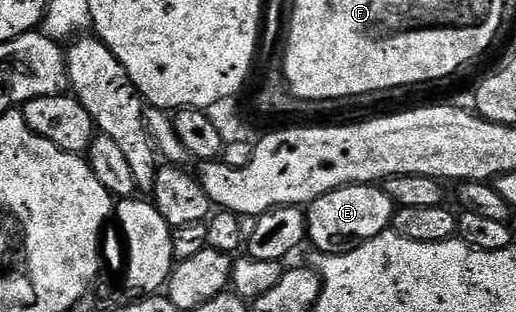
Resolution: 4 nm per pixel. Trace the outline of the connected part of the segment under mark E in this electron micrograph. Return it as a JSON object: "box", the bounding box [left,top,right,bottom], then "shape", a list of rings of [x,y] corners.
{"box":[307,184,396,254],"shape":[[[351,184],[330,190],[330,194],[322,194],[322,198],[307,205],[307,243],[312,243],[320,254],[349,251],[356,245],[370,242],[370,238],[378,238],[383,232],[389,231],[396,210],[396,203],[390,198],[390,194],[376,184]]]}

